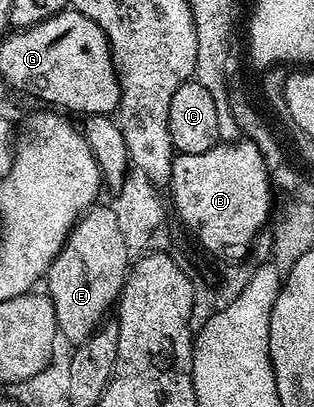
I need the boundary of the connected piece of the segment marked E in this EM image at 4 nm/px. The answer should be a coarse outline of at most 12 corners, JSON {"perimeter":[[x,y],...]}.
{"perimeter":[[92,206],[46,274],[58,335],[78,346],[123,292],[114,207]]}

